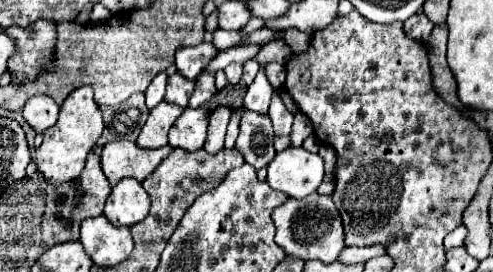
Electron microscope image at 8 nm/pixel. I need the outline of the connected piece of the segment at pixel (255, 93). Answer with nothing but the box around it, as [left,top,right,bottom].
[245,64,273,112]

